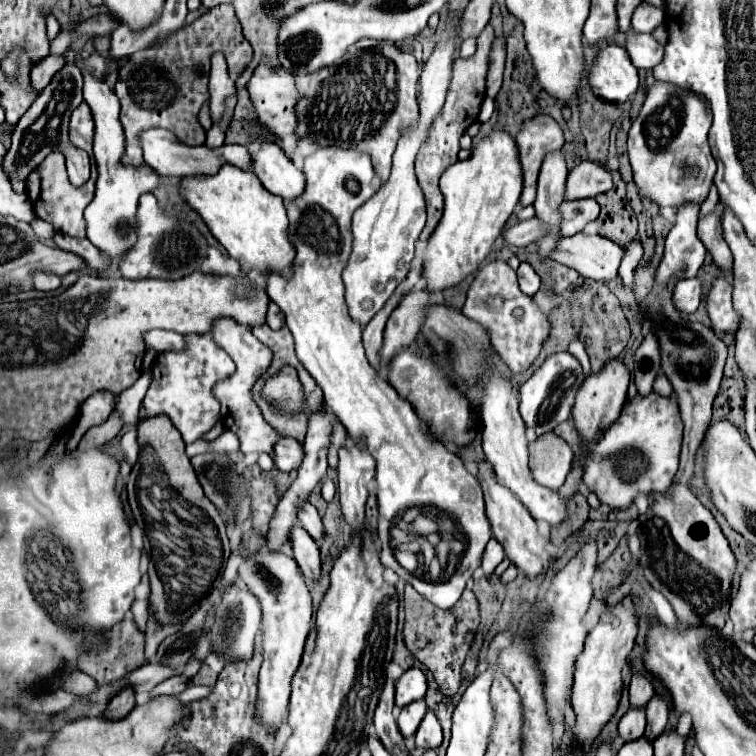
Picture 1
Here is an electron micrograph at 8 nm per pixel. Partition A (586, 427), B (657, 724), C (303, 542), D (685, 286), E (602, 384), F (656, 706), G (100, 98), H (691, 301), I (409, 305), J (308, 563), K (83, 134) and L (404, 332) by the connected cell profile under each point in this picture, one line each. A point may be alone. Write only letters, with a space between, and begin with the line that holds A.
A E
B F
C J
D H
G
I L
K

